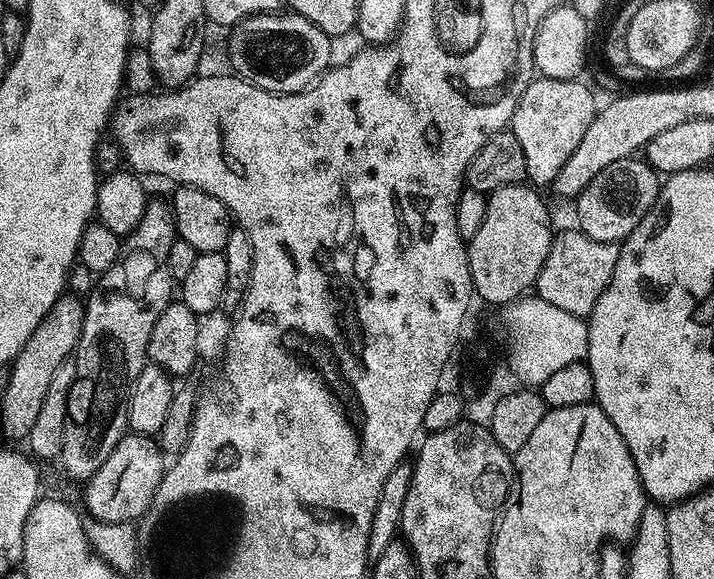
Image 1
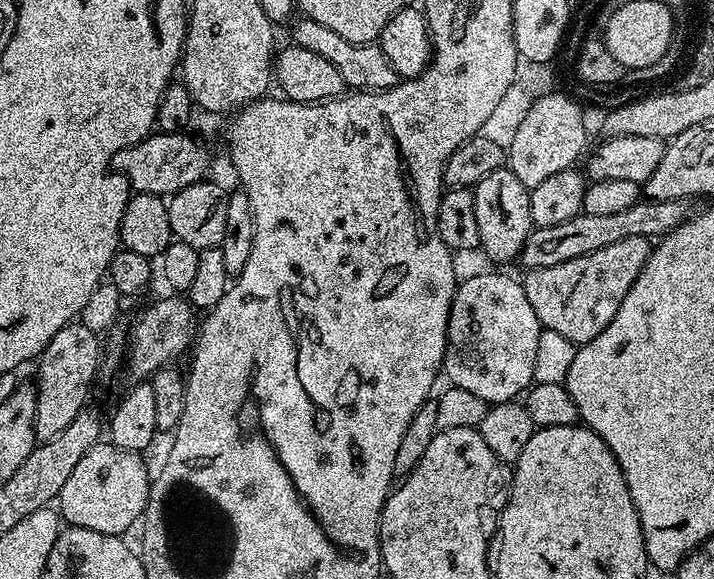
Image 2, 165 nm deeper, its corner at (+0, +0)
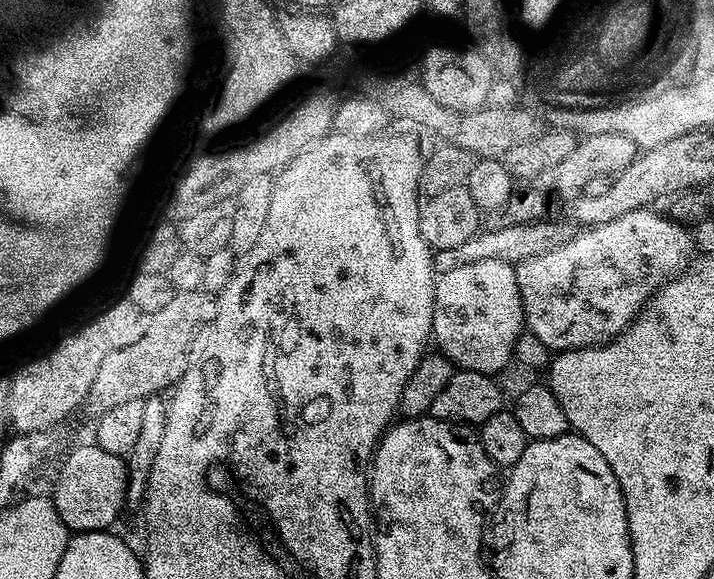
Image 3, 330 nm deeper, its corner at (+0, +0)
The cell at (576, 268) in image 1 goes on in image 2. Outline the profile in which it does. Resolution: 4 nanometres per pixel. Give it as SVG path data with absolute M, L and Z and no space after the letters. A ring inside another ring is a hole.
M630 237L554 266L527 269L522 283L530 306L534 306L534 314L538 314L541 329L554 330L554 334L570 338L577 346L598 338L610 326L614 314L618 314L622 298L634 286L652 249L649 237Z

